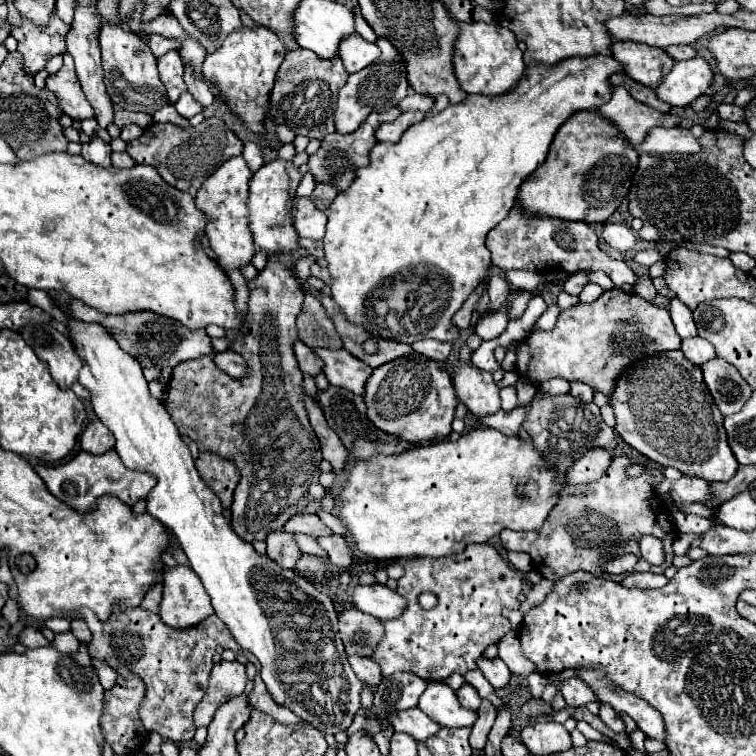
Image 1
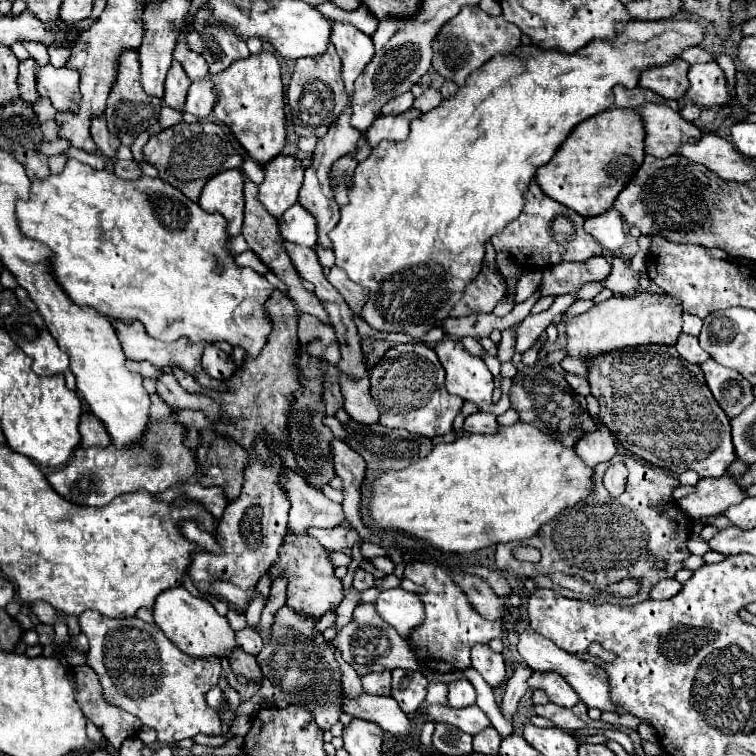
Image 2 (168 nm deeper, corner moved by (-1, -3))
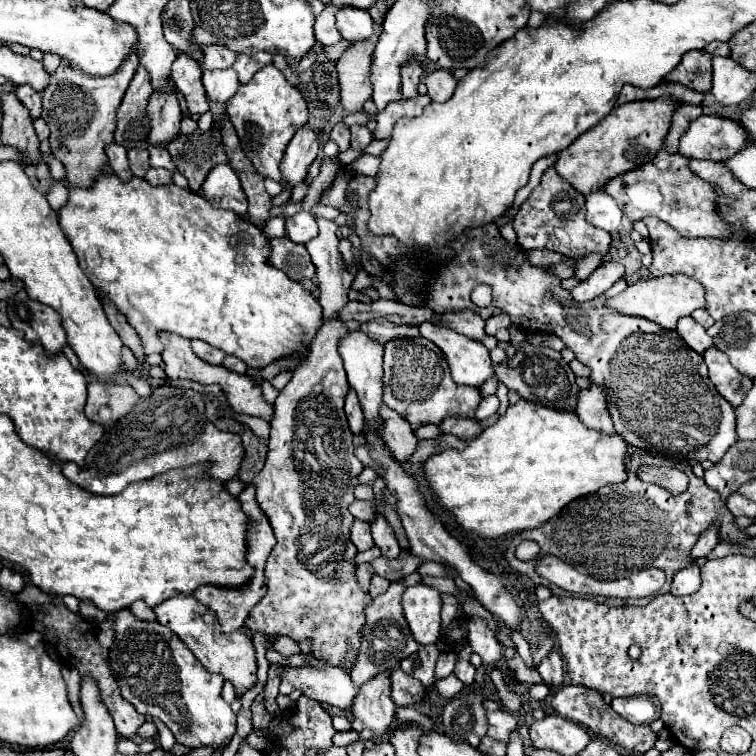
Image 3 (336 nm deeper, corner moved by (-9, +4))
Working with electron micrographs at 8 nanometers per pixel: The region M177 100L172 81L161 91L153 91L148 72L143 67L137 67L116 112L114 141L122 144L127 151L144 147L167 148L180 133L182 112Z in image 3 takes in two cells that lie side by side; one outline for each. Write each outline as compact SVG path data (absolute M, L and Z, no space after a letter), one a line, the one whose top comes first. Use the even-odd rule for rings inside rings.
M137 67L137 71L135 71L135 75L133 75L131 83L123 96L123 100L121 100L121 105L119 105L119 109L116 112L114 141L117 144L122 144L125 148L127 148L127 151L134 148L142 149L147 147L146 141L149 134L150 125L146 108L149 104L152 93L153 88L151 87L148 72L144 70L143 67Z
M172 81L161 91L153 91L151 94L146 108L150 125L147 147L167 148L180 133L182 112L177 100Z

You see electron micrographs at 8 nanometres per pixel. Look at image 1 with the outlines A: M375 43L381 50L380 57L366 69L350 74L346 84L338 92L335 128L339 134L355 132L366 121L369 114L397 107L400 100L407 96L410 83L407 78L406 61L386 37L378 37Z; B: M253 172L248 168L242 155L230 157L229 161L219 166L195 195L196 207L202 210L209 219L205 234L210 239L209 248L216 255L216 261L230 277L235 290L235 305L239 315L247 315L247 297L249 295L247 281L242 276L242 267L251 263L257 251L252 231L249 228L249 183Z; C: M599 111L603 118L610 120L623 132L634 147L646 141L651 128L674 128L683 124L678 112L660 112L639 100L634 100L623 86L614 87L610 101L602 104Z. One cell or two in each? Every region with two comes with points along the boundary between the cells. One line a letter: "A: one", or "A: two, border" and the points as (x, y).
A: one
B: one
C: one

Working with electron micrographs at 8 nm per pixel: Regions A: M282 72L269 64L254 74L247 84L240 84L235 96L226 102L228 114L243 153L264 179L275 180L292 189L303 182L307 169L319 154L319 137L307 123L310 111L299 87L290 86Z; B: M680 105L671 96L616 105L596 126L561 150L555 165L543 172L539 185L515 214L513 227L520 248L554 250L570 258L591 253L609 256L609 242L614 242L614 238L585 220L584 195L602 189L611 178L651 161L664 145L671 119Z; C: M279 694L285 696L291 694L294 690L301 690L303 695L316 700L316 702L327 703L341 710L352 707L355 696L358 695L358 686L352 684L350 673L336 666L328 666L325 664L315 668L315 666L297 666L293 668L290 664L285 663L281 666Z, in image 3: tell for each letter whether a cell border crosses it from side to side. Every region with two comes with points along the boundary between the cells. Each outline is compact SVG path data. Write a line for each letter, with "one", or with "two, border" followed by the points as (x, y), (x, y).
A: two, border (306, 123), (294, 132), (282, 155), (279, 170), (284, 184)
B: two, border (554, 166), (554, 169), (576, 191), (584, 194)
C: one

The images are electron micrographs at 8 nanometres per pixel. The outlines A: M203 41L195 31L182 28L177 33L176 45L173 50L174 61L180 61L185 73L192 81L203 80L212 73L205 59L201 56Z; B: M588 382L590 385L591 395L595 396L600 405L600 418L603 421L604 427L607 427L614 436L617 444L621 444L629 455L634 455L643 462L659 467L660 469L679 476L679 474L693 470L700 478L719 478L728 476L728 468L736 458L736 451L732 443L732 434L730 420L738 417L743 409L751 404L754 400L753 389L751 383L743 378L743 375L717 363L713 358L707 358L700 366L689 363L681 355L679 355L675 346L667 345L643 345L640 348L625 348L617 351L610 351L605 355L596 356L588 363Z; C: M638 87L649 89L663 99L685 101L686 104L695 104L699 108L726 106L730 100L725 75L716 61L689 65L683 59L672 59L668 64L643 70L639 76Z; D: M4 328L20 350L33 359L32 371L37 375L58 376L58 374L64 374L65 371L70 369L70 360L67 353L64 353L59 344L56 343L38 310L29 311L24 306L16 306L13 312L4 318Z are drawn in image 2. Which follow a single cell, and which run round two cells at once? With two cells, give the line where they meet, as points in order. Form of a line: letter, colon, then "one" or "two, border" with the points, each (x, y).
A: two, border (187, 29), (184, 36), (185, 43), (199, 54)
B: two, border (700, 366), (708, 389), (718, 406), (730, 419)
C: two, border (690, 65), (687, 71), (687, 88), (679, 100)
D: one

